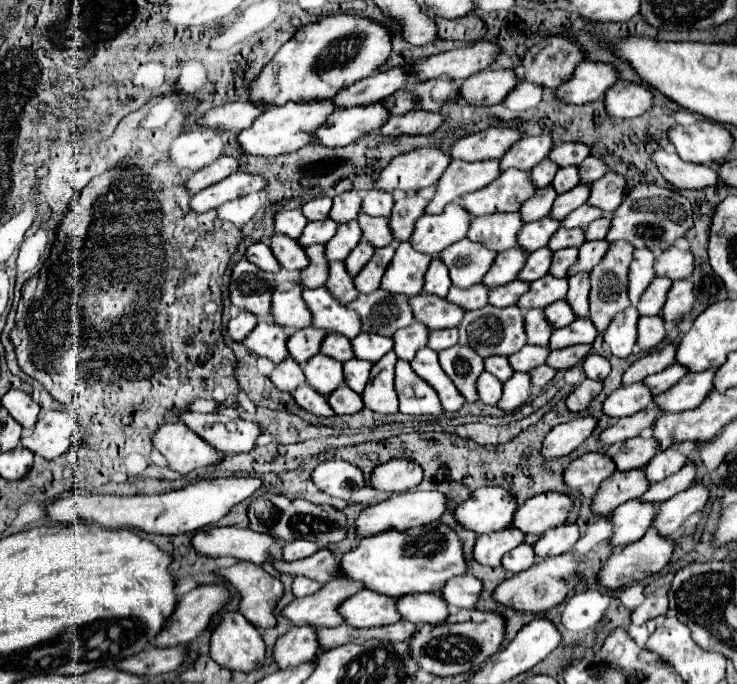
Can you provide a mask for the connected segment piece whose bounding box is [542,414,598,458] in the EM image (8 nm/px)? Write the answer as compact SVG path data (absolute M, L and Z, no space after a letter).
M578 416L566 424L558 424L552 428L544 440L542 454L546 458L562 458L574 452L598 426L598 418L594 416Z

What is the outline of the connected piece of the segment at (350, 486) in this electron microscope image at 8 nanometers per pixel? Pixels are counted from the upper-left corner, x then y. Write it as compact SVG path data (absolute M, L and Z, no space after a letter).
M342 460L322 462L312 472L312 480L328 496L336 496L336 498L344 498L344 500L358 488L366 486L364 472L358 466L354 466L350 462L342 462Z

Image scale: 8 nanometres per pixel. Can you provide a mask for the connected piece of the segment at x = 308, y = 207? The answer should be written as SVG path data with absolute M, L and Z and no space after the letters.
M316 198L316 200L310 200L302 206L302 212L308 220L326 220L330 210L332 210L330 198Z

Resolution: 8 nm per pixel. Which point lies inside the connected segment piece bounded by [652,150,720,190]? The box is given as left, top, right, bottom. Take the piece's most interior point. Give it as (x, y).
(682, 174)

